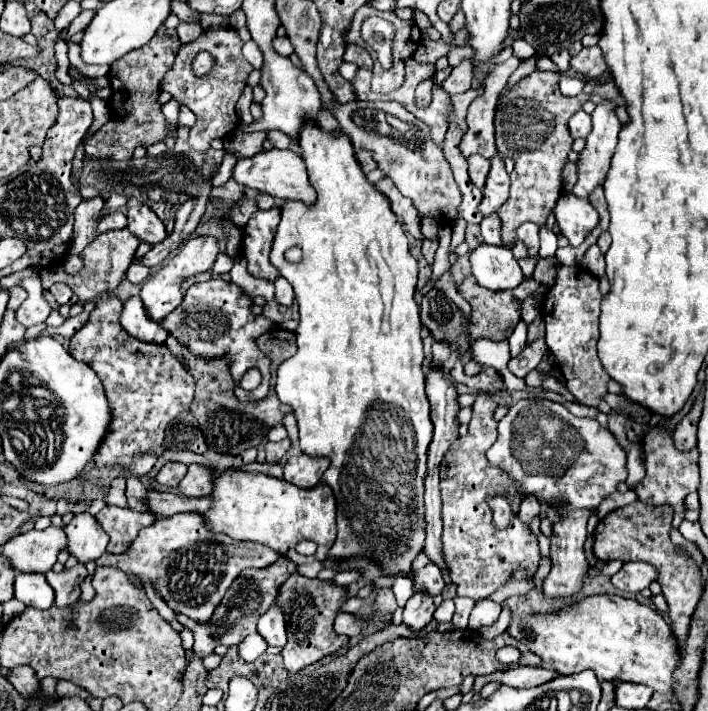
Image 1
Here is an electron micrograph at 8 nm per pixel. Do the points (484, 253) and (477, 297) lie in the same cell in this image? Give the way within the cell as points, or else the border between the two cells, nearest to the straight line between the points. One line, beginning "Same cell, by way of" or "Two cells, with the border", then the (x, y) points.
Two cells, with the border (471, 275), (475, 277), (475, 280), (482, 287), (494, 291), (507, 291), (508, 289), (516, 288), (525, 279)

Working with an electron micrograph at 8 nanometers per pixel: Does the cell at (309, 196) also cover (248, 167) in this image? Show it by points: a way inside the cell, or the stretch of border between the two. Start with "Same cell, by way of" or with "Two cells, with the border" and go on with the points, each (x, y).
Same cell, by way of (290, 179), (239, 174)

